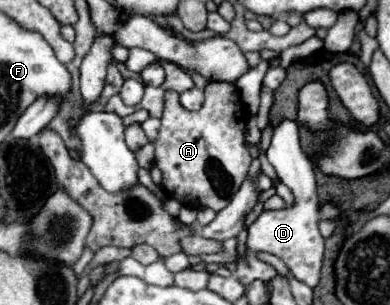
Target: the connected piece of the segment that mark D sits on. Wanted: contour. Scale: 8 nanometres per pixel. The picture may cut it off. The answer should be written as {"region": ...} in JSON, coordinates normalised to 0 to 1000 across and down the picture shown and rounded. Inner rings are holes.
{"region":[[[726,393],[700,426],[700,459],[685,492],[685,518],[710,557],[715,590],[741,610],[741,623],[756,643],[756,675],[721,689],[677,689],[669,708],[638,741],[638,780],[633,813],[685,813],[685,826],[705,839],[726,839],[726,859],[741,872],[751,905],[797,944],[818,931],[823,905],[823,866],[828,866],[828,826],[833,793],[818,767],[813,728],[818,715],[818,656],[813,656],[813,610],[808,610],[808,564],[792,531],[792,518],[777,505],[767,479],[767,433],[762,407],[746,393]]]}

